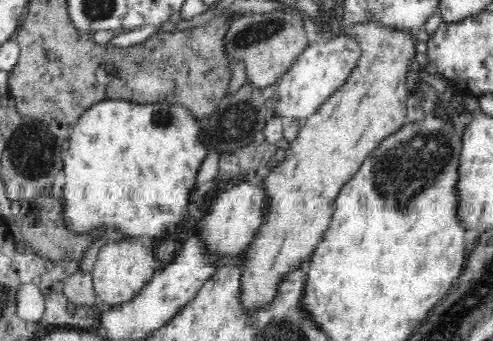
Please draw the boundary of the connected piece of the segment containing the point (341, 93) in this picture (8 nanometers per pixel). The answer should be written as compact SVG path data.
M366 19L346 22L338 32L356 39L361 53L356 66L348 73L344 84L341 84L310 117L301 123L298 136L286 152L286 159L276 168L270 168L265 184L271 196L270 210L266 224L256 232L255 240L249 244L249 260L244 272L243 300L246 308L259 307L268 303L275 293L279 278L299 264L308 262L316 245L322 240L324 231L330 224L334 210L333 200L340 188L364 163L370 152L373 152L386 137L399 132L407 124L406 100L412 94L408 88L410 70L418 57L416 50L415 29L394 27L380 19Z

